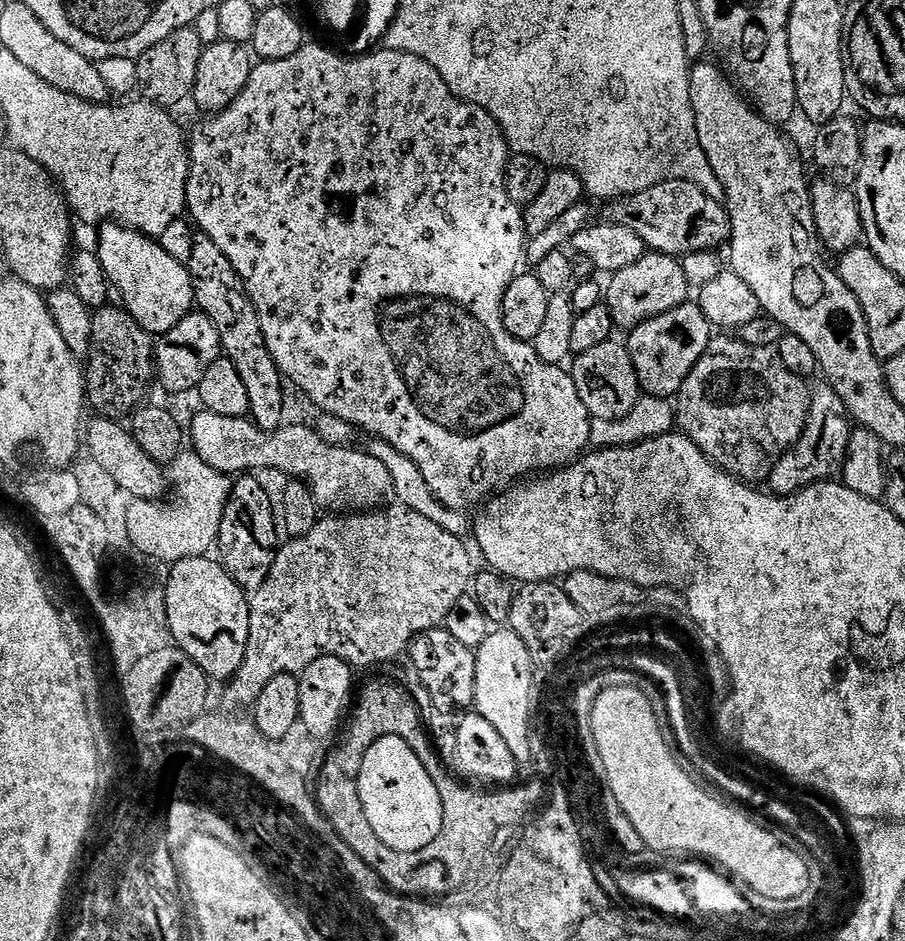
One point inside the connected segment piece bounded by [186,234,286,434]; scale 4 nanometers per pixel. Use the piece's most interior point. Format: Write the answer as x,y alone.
220,293

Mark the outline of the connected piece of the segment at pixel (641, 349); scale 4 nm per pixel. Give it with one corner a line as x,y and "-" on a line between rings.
685,302
642,321
627,336
626,347
632,356
632,365
640,379
641,389
650,396
672,398
679,393
690,370
704,357
705,350
714,339
714,329
699,303

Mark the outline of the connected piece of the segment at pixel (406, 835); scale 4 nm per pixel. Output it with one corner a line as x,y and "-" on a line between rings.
398,736
379,738
366,752
362,772
358,776
358,794
362,800
366,819
374,826
374,832
388,847
388,851
397,854
420,854
423,848
428,848
439,841
440,807
445,797
440,795
440,788
432,781
426,765
420,761
413,745

